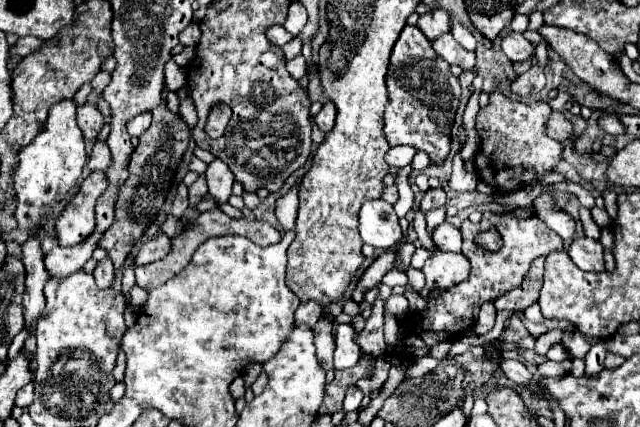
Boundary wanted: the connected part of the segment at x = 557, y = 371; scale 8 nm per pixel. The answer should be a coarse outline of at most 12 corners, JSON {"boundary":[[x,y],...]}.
{"boundary":[[546,361],[538,367],[544,377],[562,377],[570,373],[572,361]]}

